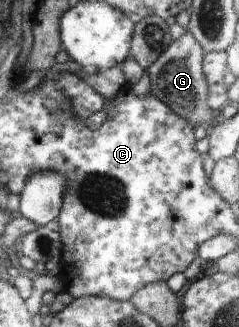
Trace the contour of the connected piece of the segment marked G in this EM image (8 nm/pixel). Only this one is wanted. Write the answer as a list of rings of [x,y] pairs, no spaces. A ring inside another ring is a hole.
[[[175,23],[169,28],[172,43],[146,69],[151,81],[151,95],[164,102],[181,118],[195,126],[202,123],[212,124],[217,120],[218,116],[210,109],[207,102],[209,87],[203,72],[203,55],[205,51],[194,39],[194,36],[187,31],[187,27]]]

